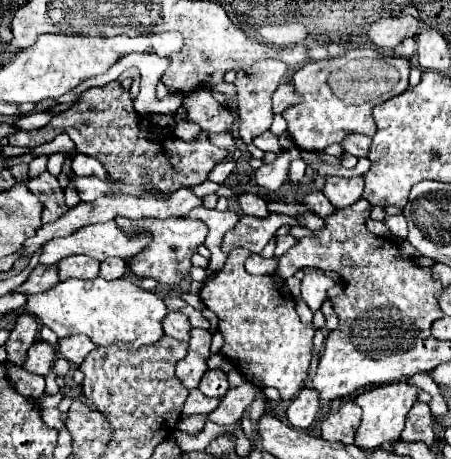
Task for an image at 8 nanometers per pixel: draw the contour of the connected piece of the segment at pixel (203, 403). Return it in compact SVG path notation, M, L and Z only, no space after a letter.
M194 388L194 390L190 390L190 396L188 396L182 412L186 416L188 414L208 414L208 412L212 412L218 406L218 402L220 402L218 398L208 398L198 388Z

